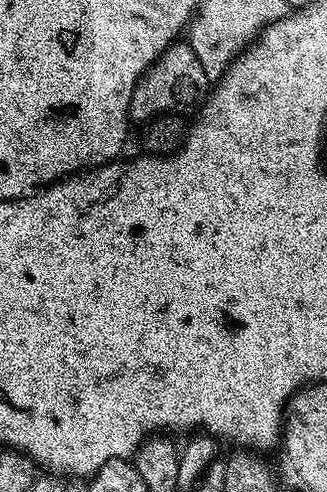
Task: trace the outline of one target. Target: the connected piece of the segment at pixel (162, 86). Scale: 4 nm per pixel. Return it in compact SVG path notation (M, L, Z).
M176 42L166 48L143 71L143 76L133 90L133 98L129 102L130 119L140 126L146 125L157 116L177 116L194 113L203 107L209 95L209 81L201 66L200 59L187 42Z

